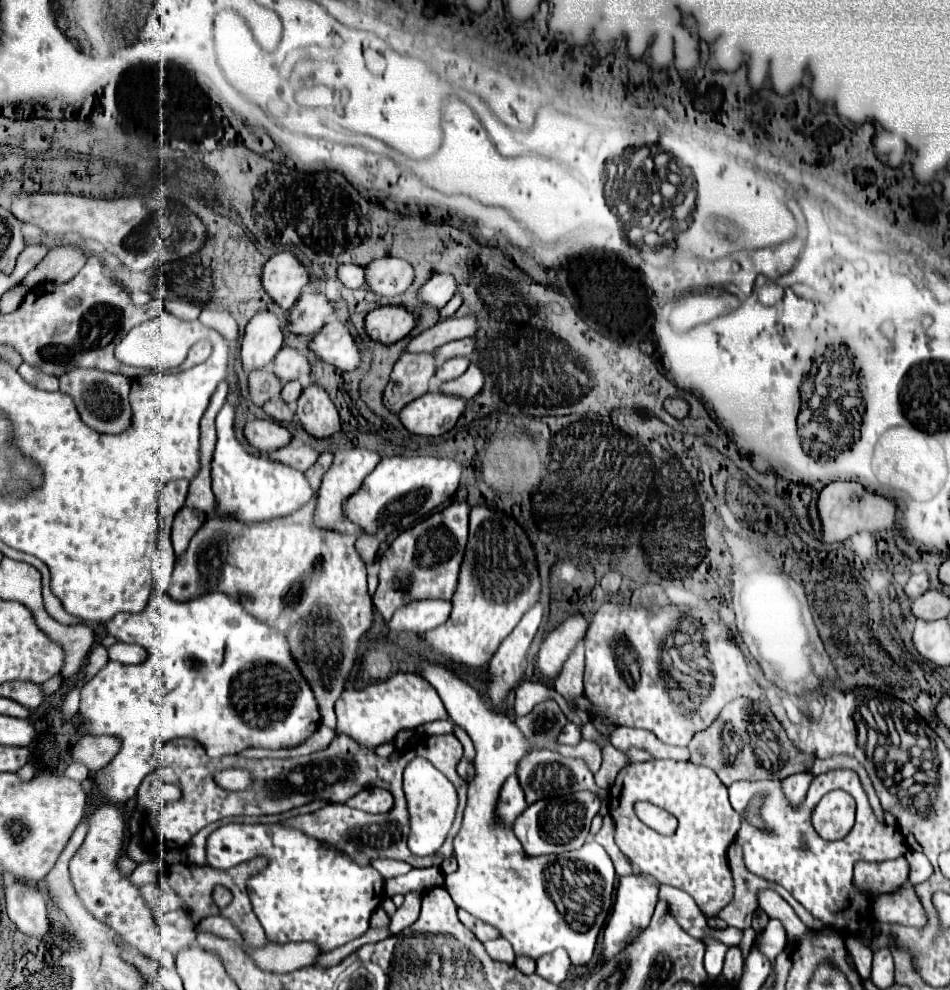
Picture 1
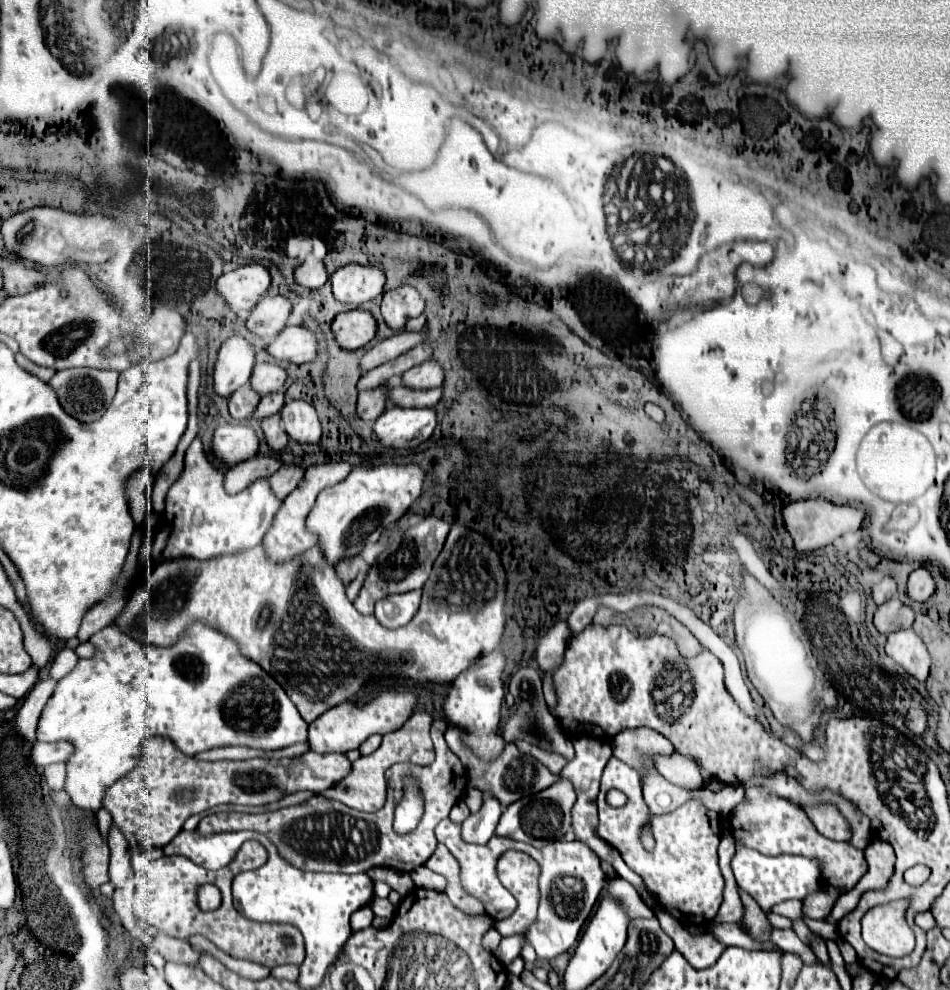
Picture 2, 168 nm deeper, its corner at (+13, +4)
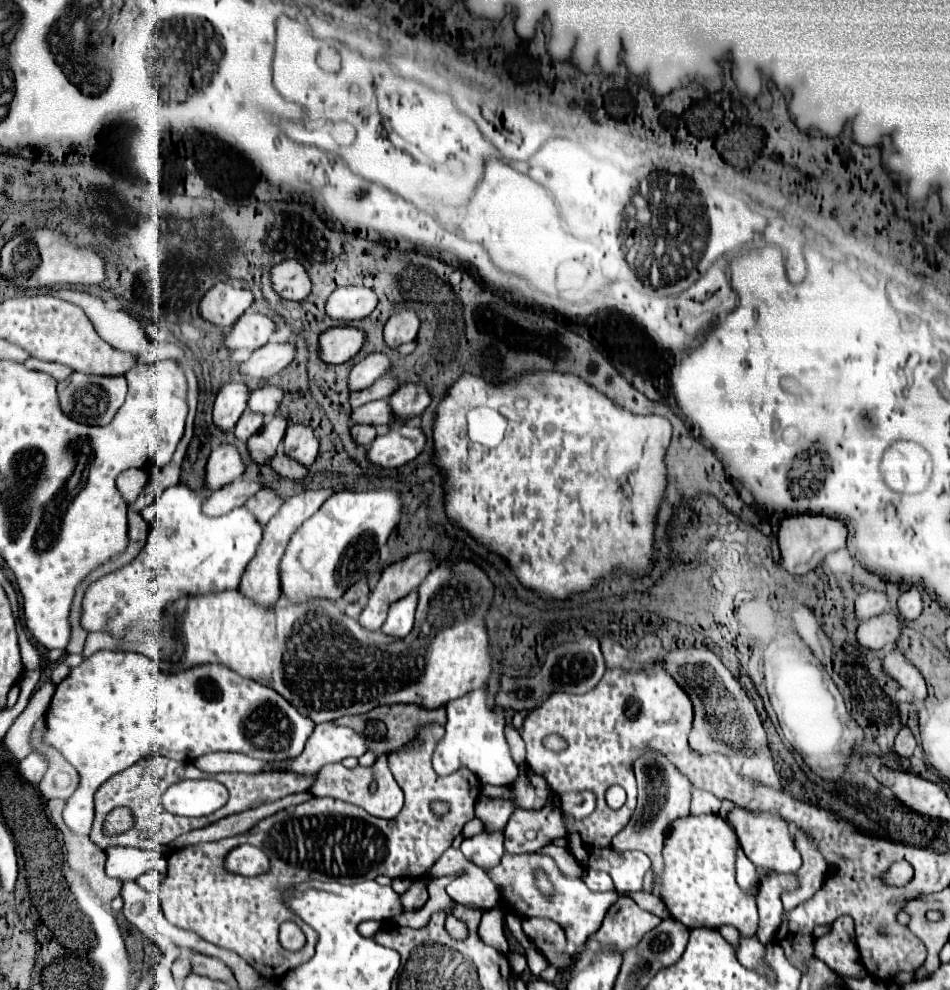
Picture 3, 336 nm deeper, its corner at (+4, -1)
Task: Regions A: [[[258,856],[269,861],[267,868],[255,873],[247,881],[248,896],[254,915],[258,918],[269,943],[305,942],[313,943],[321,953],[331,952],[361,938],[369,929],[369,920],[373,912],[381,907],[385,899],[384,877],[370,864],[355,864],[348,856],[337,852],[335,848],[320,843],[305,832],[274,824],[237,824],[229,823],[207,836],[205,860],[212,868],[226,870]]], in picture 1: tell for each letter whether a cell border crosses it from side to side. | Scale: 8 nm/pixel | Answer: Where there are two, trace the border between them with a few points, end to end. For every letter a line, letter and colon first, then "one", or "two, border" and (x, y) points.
A: one

